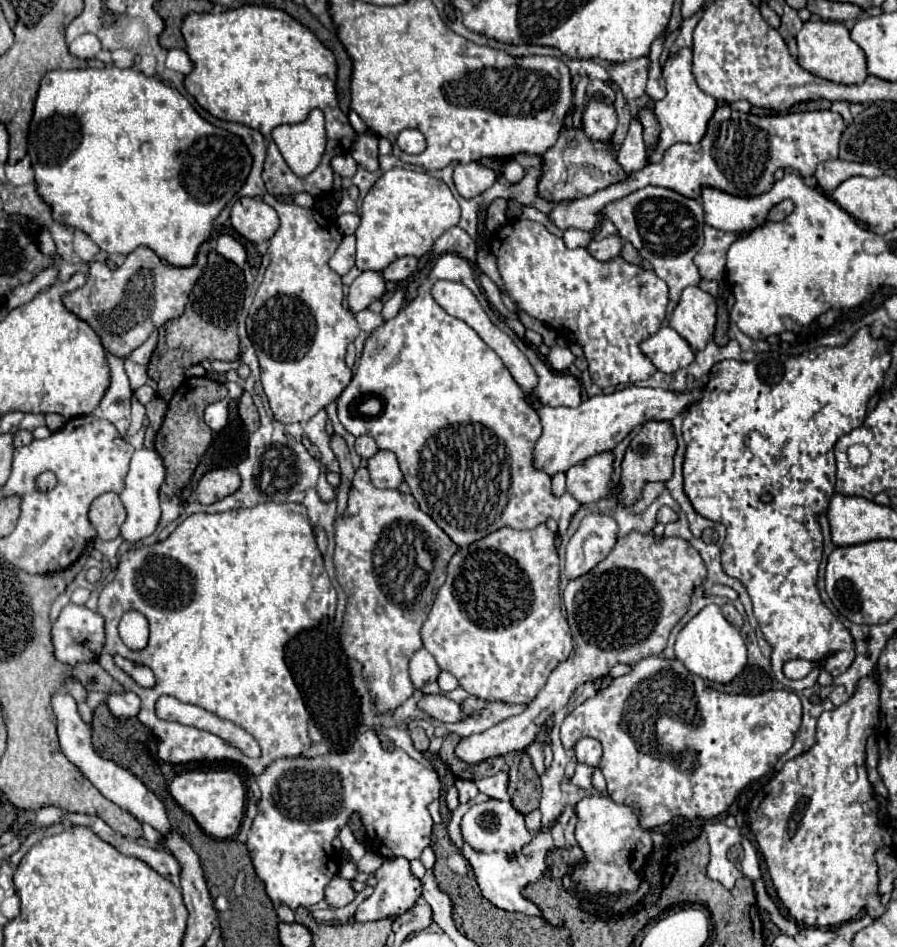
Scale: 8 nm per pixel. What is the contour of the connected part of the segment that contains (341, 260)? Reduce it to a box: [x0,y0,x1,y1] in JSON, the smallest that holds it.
[330,236,356,276]

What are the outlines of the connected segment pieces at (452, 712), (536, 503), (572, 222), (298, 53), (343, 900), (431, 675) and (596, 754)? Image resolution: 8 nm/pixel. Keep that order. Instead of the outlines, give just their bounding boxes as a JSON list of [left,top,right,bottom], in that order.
[[418,694,464,724],[338,254,580,546],[548,104,846,230],[182,6,354,196],[326,878,356,908],[410,648,440,690],[574,738,602,766]]

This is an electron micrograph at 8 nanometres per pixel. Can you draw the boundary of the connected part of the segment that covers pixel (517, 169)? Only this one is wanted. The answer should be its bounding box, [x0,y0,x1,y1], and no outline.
[502,160,524,182]

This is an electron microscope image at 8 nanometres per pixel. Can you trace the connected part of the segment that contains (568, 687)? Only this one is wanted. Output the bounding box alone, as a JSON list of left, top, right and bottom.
[456,530,704,764]

